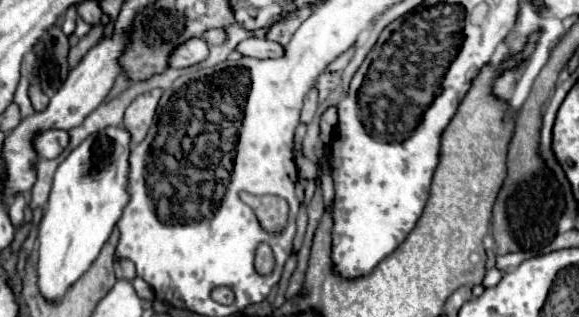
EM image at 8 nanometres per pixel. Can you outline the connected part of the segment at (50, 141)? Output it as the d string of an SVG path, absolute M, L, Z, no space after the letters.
M49 130L41 132L35 138L35 150L41 158L57 158L69 144L69 132L67 130Z

